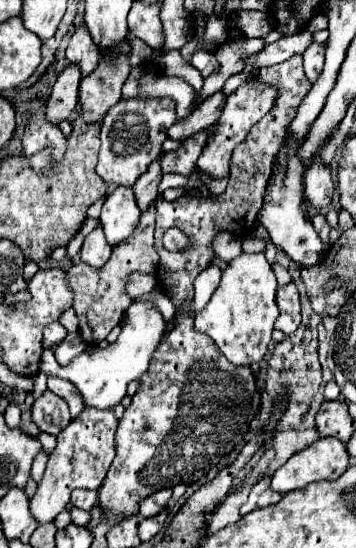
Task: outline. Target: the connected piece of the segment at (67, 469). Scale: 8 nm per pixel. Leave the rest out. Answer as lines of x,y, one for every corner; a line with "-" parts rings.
85,406
83,412
75,420
71,420
65,430
57,434
57,448
49,454
47,470
39,482
35,496
31,498
31,512
39,520
39,524
55,520
55,516
65,510
69,494
75,488
101,488
115,456
115,430
117,418
111,408
99,410
93,406

